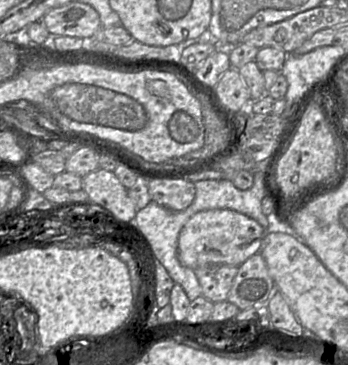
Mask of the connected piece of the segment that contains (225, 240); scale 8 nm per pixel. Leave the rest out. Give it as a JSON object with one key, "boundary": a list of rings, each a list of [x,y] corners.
{"boundary":[[[231,209],[203,210],[193,215],[178,237],[178,260],[192,270],[205,266],[239,266],[262,247],[265,229],[254,219]]]}

